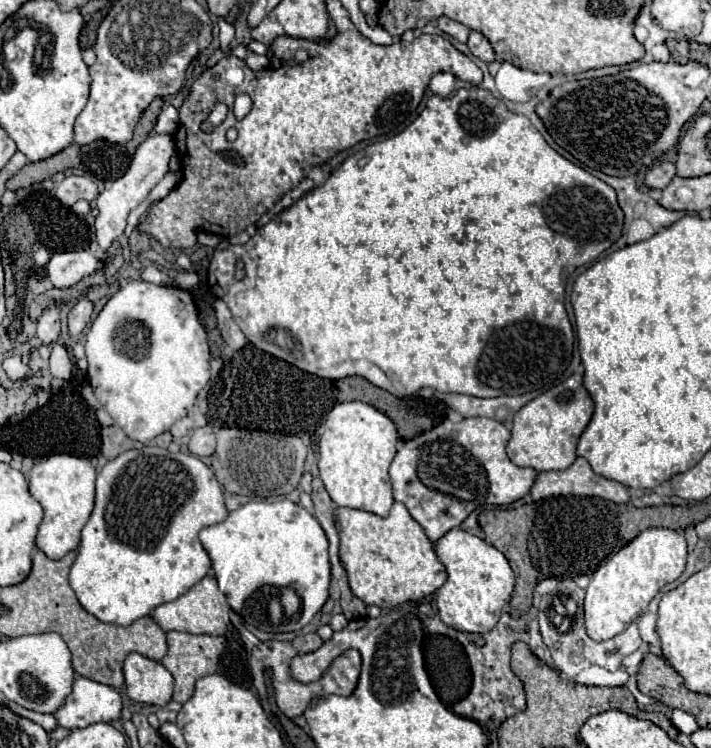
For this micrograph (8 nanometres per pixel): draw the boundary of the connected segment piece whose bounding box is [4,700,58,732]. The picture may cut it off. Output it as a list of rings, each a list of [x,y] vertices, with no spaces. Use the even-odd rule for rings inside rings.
[[[4,700],[4,706],[10,708],[10,710],[14,710],[14,714],[18,714],[18,716],[22,716],[22,718],[28,718],[28,720],[32,720],[32,722],[36,722],[36,724],[40,724],[46,732],[50,732],[50,730],[54,730],[54,728],[58,726],[58,724],[56,724],[56,718],[54,718],[52,714],[38,714],[38,712],[26,710],[26,708],[22,708],[22,706],[14,704],[14,702],[8,702],[8,700]]]

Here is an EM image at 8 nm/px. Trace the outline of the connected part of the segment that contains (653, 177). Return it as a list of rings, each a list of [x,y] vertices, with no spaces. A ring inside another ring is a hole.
[[[662,162],[658,166],[654,166],[648,176],[646,176],[646,186],[650,188],[666,188],[670,184],[670,180],[676,176],[676,166],[672,162]]]

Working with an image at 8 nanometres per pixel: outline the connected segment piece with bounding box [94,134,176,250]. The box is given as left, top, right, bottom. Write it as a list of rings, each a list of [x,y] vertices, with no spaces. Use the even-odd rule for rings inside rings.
[[[162,134],[162,136],[150,136],[146,138],[136,154],[134,154],[134,160],[130,164],[130,168],[126,170],[126,174],[122,178],[114,181],[105,182],[104,192],[98,194],[96,198],[96,208],[98,208],[98,216],[96,216],[96,240],[98,244],[108,250],[110,244],[114,240],[118,240],[126,228],[126,220],[128,220],[128,214],[148,198],[150,190],[164,178],[164,174],[168,172],[168,162],[170,158],[174,156],[176,152],[176,146],[174,146],[174,138],[170,134]]]

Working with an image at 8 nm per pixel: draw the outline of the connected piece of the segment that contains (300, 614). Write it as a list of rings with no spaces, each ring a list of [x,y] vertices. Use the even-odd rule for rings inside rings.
[[[248,502],[220,524],[200,532],[212,558],[216,580],[226,580],[226,598],[234,612],[264,632],[296,632],[326,604],[330,586],[328,538],[320,522],[302,506],[280,502]],[[294,590],[294,606],[282,604],[282,592]]]

